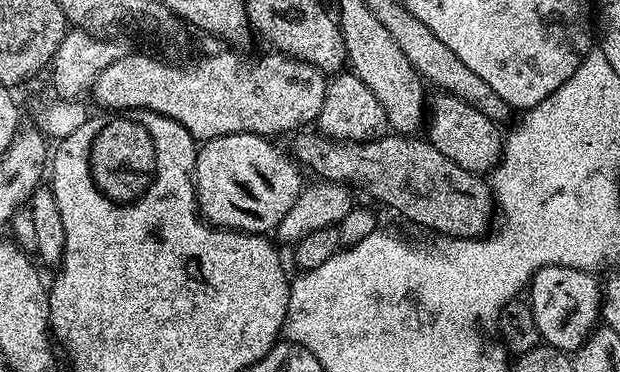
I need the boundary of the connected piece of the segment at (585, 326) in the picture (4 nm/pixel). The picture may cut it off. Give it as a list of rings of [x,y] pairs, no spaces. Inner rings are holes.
[[[551,262],[537,269],[528,280],[528,303],[536,318],[542,340],[562,352],[573,353],[574,349],[591,332],[600,320],[602,310],[602,284],[586,268],[573,268]]]

